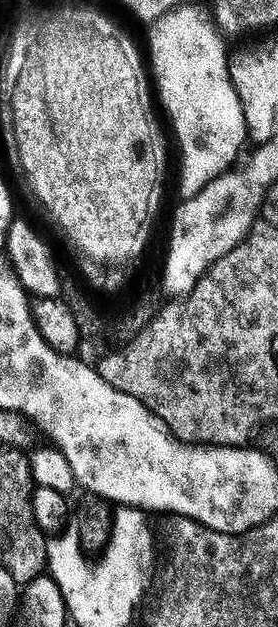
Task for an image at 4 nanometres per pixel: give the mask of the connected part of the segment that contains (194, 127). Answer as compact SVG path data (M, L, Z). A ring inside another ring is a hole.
M164 19L160 26L150 27L147 38L149 48L147 52L151 60L152 71L156 76L156 87L160 101L163 102L171 116L179 144L184 151L183 170L181 172L181 186L179 188L182 201L197 197L205 187L216 177L224 173L224 160L231 164L235 154L241 150L241 145L248 143L249 133L246 122L245 108L235 88L231 76L231 51L229 52L222 31L212 22L185 20L179 24L172 24L172 19Z

